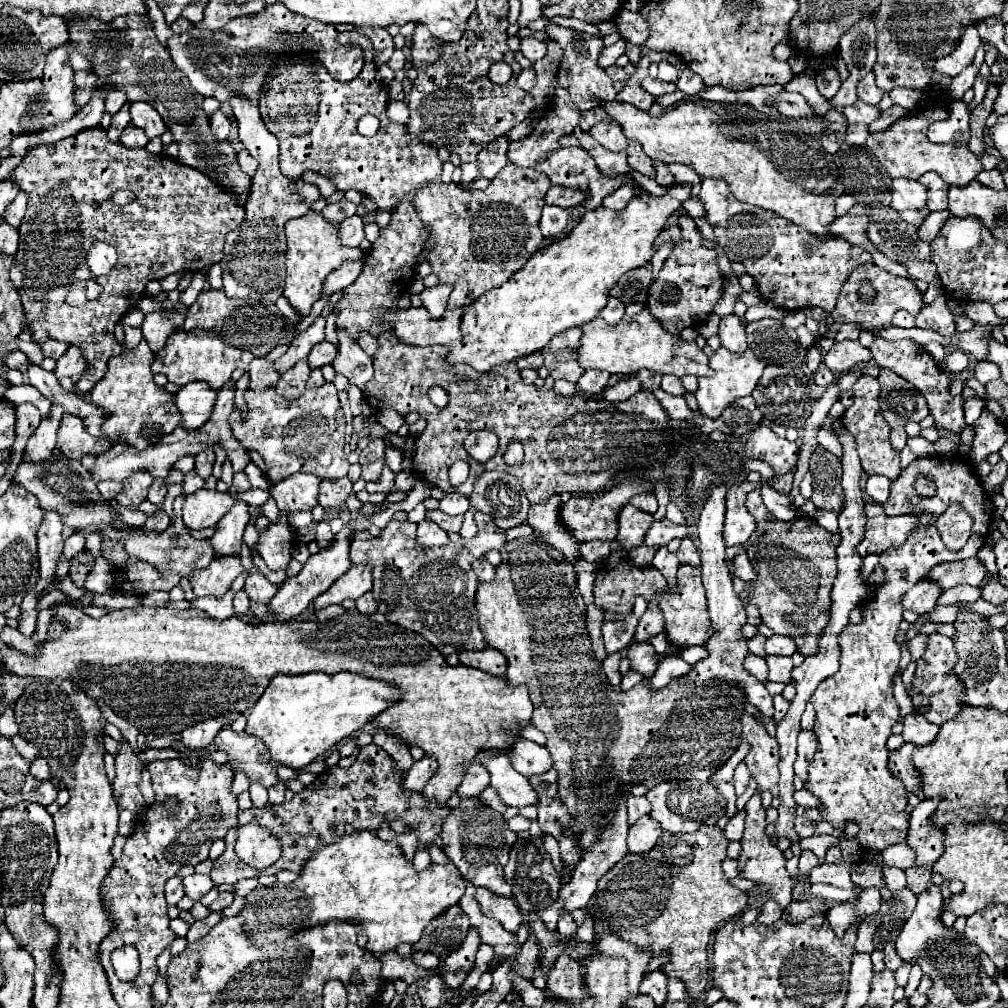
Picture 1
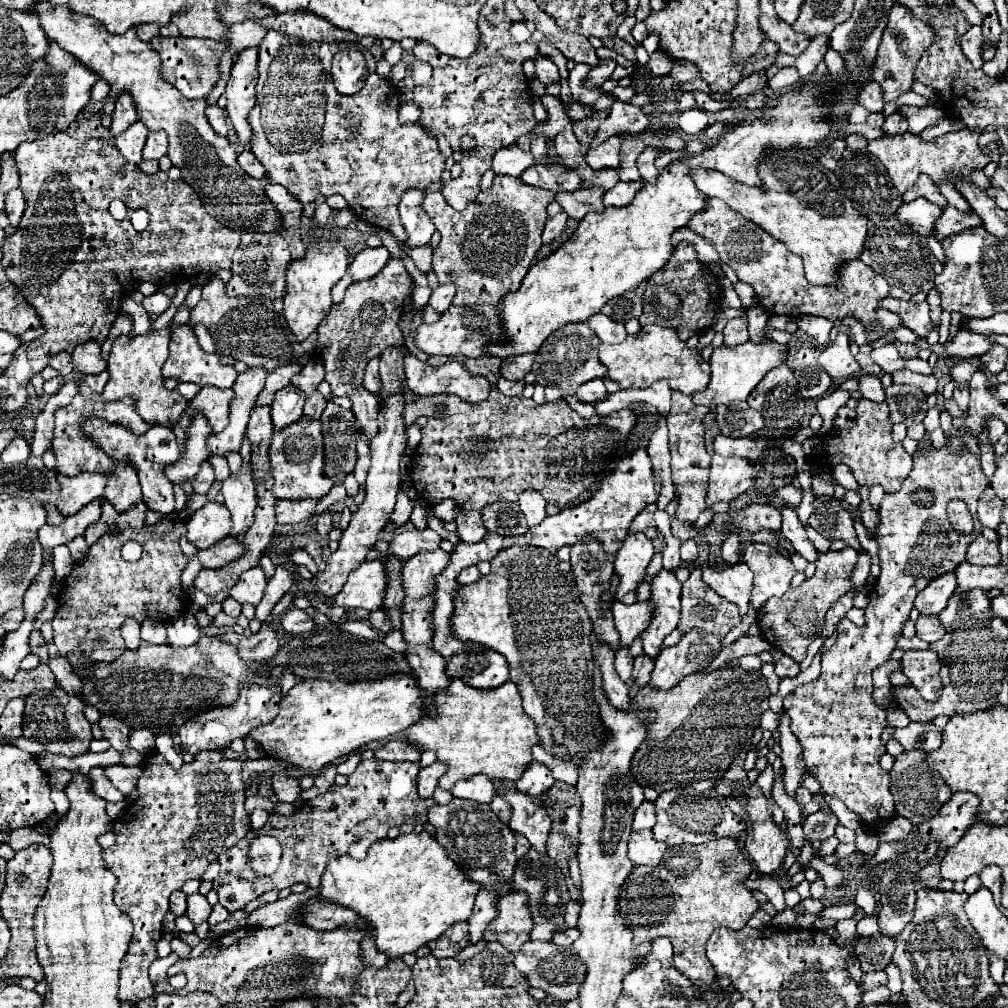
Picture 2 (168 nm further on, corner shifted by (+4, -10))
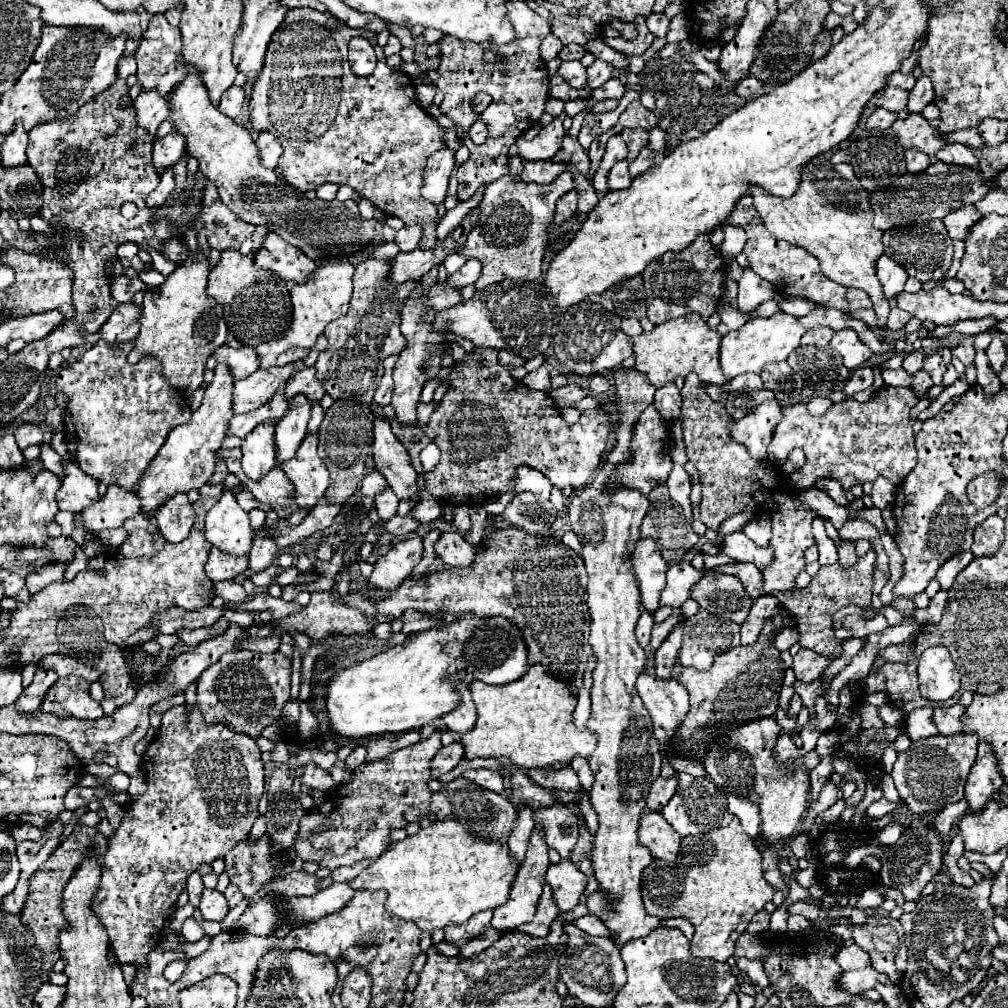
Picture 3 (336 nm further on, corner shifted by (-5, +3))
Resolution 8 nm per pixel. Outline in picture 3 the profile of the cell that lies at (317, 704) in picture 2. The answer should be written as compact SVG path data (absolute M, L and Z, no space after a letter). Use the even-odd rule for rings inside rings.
M463 614L455 622L407 636L387 652L339 670L327 686L331 730L343 738L419 730L461 704L457 690L461 682L467 686L475 680L493 686L509 684L519 680L527 668L527 646L511 620Z

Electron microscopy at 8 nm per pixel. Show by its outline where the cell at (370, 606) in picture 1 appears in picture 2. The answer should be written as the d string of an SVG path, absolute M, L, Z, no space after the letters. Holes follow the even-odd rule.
M382 609L370 611L370 615L368 615L368 623L370 623L374 629L382 631L382 633L392 631L392 629L390 629L390 621L388 621L388 617L386 617L386 613L384 613Z

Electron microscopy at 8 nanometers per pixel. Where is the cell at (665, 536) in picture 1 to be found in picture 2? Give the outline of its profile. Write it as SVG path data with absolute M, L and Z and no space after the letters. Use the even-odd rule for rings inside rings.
M688 539L688 541L682 541L682 561L686 563L692 563L696 561L698 557L698 545L694 539Z

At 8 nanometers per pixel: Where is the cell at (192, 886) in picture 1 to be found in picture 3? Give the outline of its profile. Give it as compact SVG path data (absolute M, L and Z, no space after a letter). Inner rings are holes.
M205 890L205 892L203 892L199 910L201 910L201 914L203 914L205 920L215 920L215 922L221 922L221 920L229 914L227 900L225 900L225 896L223 896L221 892L217 892L217 890Z

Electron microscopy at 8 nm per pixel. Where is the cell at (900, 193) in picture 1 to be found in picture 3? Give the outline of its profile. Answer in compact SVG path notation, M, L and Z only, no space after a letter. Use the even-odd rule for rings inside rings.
M963 206L955 212L951 212L949 216L943 218L947 232L951 236L951 240L965 240L969 230L983 218L981 212L977 212L973 206Z

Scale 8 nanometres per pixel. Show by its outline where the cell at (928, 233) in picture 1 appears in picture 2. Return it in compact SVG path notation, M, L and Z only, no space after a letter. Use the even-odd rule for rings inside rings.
M948 205L934 223L934 239L942 241L950 233L960 233L976 225L980 225L980 217L976 213L970 213L970 217L966 217L966 213L958 213L954 207Z

